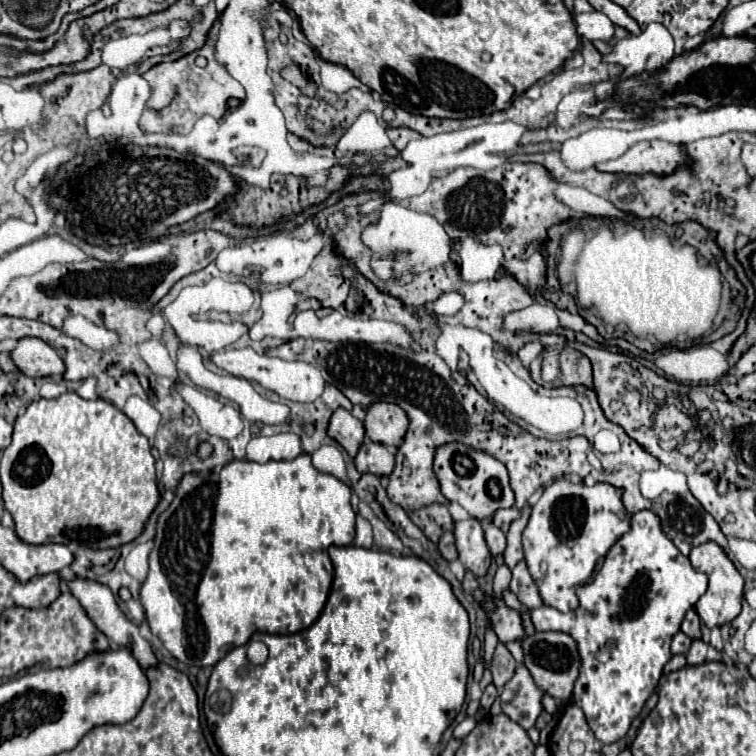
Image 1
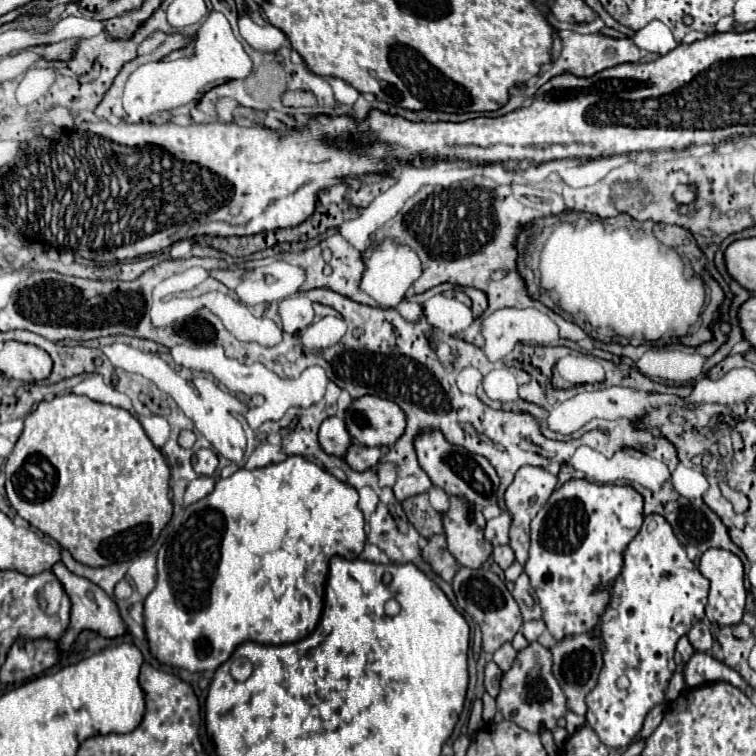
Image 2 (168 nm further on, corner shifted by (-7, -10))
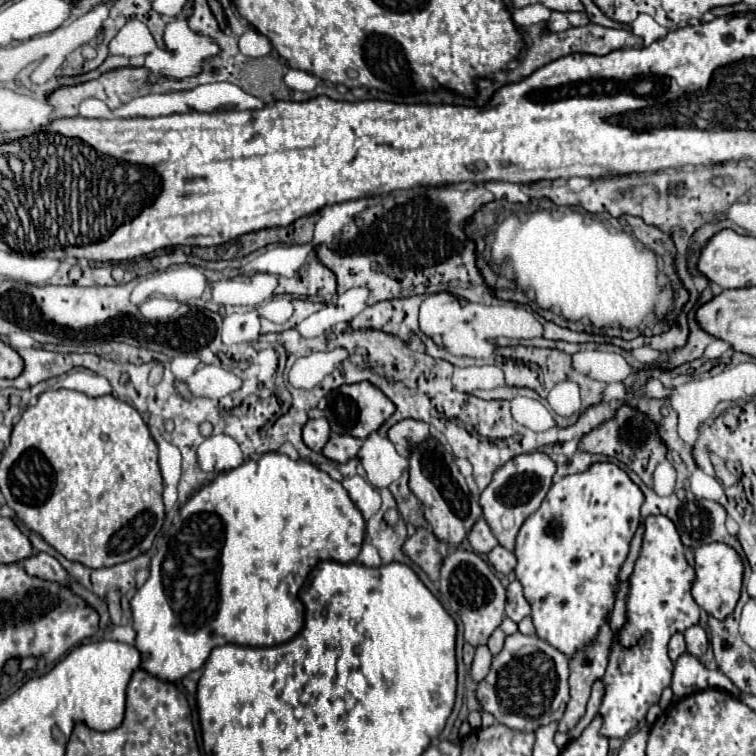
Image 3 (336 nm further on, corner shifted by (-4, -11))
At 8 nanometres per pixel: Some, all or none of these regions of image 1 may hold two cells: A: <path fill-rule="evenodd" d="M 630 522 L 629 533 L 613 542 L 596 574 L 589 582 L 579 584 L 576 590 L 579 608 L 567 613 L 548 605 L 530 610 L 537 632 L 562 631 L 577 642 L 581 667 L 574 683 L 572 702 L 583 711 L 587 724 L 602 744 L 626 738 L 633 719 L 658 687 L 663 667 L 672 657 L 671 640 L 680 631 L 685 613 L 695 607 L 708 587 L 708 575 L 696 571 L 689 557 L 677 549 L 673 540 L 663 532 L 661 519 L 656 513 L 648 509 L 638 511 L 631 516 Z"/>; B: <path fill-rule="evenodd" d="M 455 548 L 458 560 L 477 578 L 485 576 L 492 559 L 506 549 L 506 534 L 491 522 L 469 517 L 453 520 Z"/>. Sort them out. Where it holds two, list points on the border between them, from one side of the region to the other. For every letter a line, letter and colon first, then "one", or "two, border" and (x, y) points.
A: one
B: two, border (482, 522), (484, 541), (492, 558)

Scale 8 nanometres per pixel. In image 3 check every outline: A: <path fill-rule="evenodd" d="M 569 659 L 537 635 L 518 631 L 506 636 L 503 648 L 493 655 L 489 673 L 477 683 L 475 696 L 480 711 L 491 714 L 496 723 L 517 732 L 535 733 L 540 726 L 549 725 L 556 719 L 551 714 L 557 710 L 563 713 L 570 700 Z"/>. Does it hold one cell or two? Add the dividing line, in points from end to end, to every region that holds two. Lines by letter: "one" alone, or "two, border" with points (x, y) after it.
A: one

